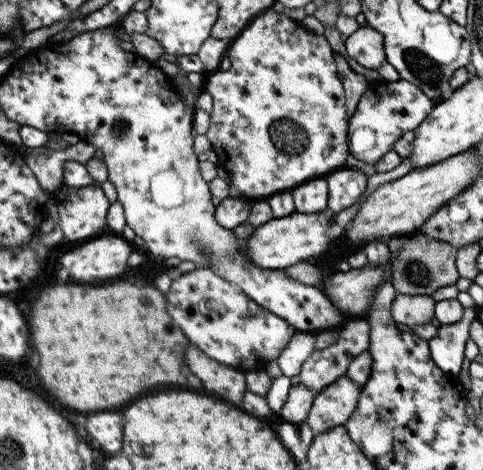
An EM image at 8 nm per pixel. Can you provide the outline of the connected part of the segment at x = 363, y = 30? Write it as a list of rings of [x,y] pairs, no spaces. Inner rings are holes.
[[[361,21],[361,26],[345,40],[346,54],[370,70],[378,70],[384,62],[384,39],[375,28]]]

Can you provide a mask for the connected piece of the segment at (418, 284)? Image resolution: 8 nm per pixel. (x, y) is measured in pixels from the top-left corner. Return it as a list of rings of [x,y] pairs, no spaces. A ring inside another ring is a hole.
[[[412,235],[408,244],[402,246],[393,256],[391,283],[398,293],[412,296],[419,294],[432,296],[438,288],[455,285],[461,277],[455,265],[457,250],[448,242],[428,238],[419,239]]]

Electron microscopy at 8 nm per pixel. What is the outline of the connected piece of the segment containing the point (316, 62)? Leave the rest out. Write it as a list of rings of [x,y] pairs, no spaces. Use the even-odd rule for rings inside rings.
[[[270,9],[255,16],[246,28],[234,40],[231,40],[226,56],[228,56],[228,68],[216,70],[205,76],[203,90],[212,96],[214,106],[214,110],[210,113],[210,128],[208,128],[207,136],[219,159],[219,164],[231,176],[230,184],[241,192],[243,198],[255,201],[265,200],[278,193],[290,192],[293,188],[328,176],[344,167],[349,155],[347,136],[349,120],[346,113],[345,90],[333,59],[333,50],[324,35],[312,33],[301,21],[292,20],[283,12],[279,13]]]

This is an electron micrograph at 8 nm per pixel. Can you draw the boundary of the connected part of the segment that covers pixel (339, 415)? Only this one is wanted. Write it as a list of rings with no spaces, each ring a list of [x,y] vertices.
[[[348,375],[339,376],[326,389],[315,395],[313,406],[304,420],[313,434],[323,433],[329,428],[344,425],[357,409],[361,389]]]

